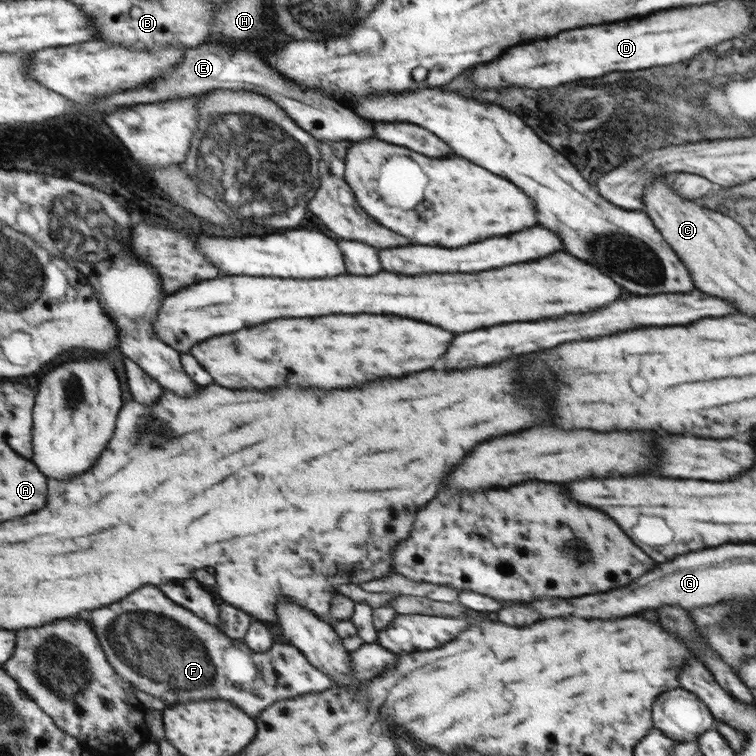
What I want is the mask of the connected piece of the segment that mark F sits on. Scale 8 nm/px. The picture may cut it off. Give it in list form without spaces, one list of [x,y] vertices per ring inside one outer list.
[[[158,586],[139,588],[139,592],[133,592],[119,604],[85,612],[80,617],[94,624],[95,632],[106,649],[107,659],[115,671],[135,688],[160,697],[167,704],[185,702],[191,698],[221,698],[235,702],[247,714],[258,718],[267,707],[280,700],[323,692],[337,686],[327,672],[315,668],[307,656],[289,642],[275,642],[267,652],[255,652],[251,648],[255,678],[241,682],[241,652],[249,647],[246,642],[227,636],[223,630],[202,620],[191,609],[171,600]]]

